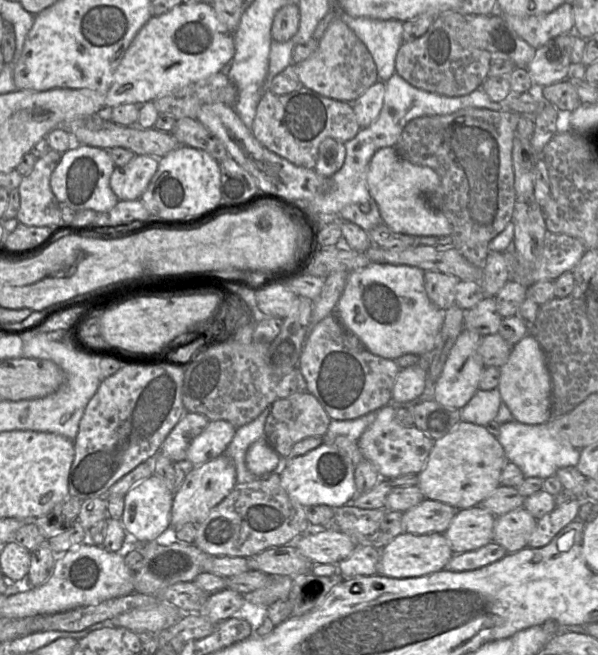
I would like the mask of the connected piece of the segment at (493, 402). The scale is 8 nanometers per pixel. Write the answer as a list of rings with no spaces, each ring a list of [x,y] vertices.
[[[478,390],[460,410],[461,421],[485,426],[495,420],[502,403],[499,390]]]

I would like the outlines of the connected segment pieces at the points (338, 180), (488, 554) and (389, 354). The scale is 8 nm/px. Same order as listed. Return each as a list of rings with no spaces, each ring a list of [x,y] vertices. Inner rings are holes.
[[[396,72],[385,84],[384,103],[378,117],[368,127],[361,128],[353,139],[345,143],[346,158],[342,168],[326,180],[323,193],[317,194],[309,202],[301,202],[316,215],[339,215],[340,219],[348,220],[366,232],[383,223],[379,209],[372,199],[367,185],[367,171],[370,161],[378,150],[395,147],[408,122],[422,116],[449,115],[465,108],[510,111],[501,107],[499,102],[492,101],[481,87],[465,96],[448,97],[418,89]],[[362,203],[370,203],[369,213],[363,213],[359,209],[359,205]]]
[[[492,541],[477,550],[454,554],[443,570],[452,572],[475,570],[498,561],[507,554],[503,546]]]
[[[372,262],[350,272],[335,314],[374,355],[390,360],[406,354],[428,355],[435,348],[444,311],[430,301],[424,276],[416,267]]]

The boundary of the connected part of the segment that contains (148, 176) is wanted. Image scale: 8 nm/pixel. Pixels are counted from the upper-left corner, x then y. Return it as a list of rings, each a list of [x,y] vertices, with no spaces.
[[[148,155],[135,157],[122,167],[115,167],[110,187],[120,201],[140,199],[157,171],[159,160]]]

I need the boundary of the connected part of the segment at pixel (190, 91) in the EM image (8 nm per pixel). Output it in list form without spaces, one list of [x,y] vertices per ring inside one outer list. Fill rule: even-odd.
[[[221,71],[191,83],[164,97],[154,100],[159,114],[169,114],[176,120],[196,119],[202,106],[222,103],[233,107],[238,92],[234,83]]]

